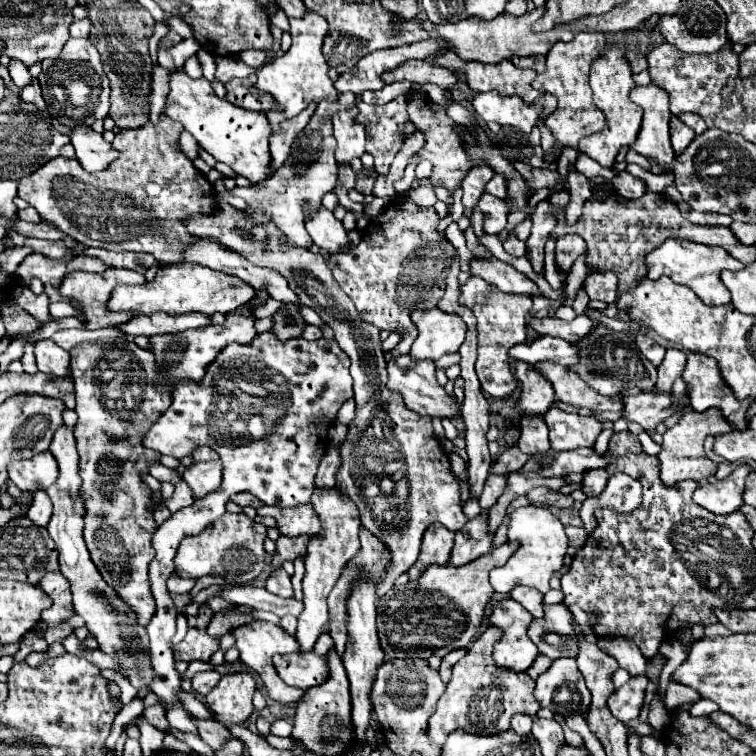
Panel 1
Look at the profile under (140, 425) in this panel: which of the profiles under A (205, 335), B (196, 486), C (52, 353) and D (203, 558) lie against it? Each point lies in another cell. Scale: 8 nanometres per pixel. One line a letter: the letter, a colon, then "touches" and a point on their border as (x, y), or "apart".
A: touches (155, 361)
B: apart
C: touches (69, 361)
D: apart

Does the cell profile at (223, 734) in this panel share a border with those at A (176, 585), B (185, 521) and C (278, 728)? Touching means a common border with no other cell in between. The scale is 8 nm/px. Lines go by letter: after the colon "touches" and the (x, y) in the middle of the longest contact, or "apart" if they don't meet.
A: apart
B: touches (196, 726)
C: apart

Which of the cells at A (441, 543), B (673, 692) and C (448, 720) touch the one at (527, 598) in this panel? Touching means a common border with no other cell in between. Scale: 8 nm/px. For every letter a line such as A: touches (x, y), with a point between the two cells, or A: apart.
A: apart
B: apart
C: apart

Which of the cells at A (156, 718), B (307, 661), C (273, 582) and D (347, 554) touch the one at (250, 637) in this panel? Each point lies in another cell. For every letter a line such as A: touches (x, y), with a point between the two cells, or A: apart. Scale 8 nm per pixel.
A: apart
B: touches (279, 675)
C: apart
D: touches (297, 643)

